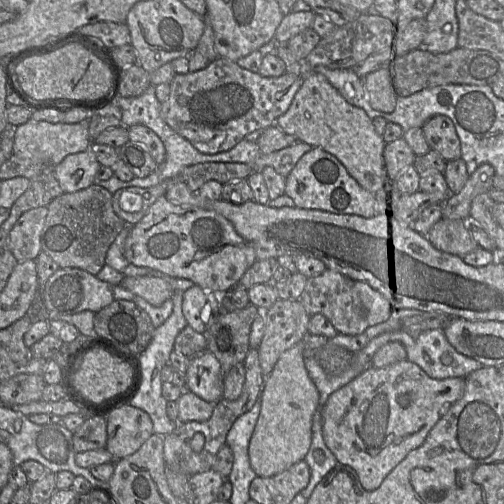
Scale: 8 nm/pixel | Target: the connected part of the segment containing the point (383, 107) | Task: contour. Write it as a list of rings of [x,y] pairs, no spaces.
[[[387,69],[367,73],[362,82],[371,107],[380,112],[390,113],[397,104],[397,92]]]

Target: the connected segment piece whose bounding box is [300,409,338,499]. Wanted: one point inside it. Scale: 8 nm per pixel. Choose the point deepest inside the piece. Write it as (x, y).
(321, 461)

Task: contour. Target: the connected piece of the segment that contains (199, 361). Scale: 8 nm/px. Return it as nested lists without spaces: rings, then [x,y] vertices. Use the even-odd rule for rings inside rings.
[[[205,350],[190,359],[186,371],[186,388],[212,404],[223,399],[224,374],[213,353]]]

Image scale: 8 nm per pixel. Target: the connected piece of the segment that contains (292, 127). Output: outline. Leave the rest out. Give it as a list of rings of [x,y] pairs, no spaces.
[[[276,44],[273,53],[284,61],[287,73],[302,76],[302,84],[295,94],[288,110],[276,119],[273,126],[335,156],[347,172],[366,191],[373,194],[388,179],[383,152],[385,142],[378,135],[371,118],[360,108],[348,103],[321,74],[308,71],[308,67],[289,51],[286,44]]]

